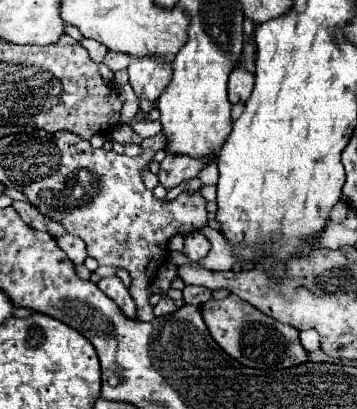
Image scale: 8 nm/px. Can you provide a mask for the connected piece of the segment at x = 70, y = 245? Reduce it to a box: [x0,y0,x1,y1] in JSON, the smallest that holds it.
[57,234,87,264]

